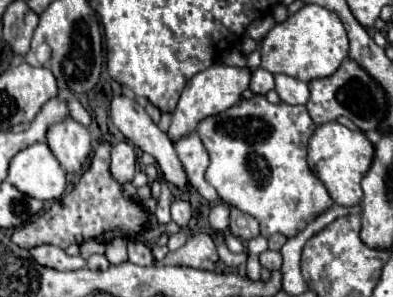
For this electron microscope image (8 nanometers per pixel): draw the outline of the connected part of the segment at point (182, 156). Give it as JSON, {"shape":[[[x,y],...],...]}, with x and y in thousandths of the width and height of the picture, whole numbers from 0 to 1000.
{"shape":[[[491,444],[476,465],[445,471],[445,505],[455,519],[455,539],[466,545],[481,613],[522,673],[552,673],[552,646],[537,620],[522,613],[522,572],[532,559],[532,519],[506,465],[501,444]]]}

